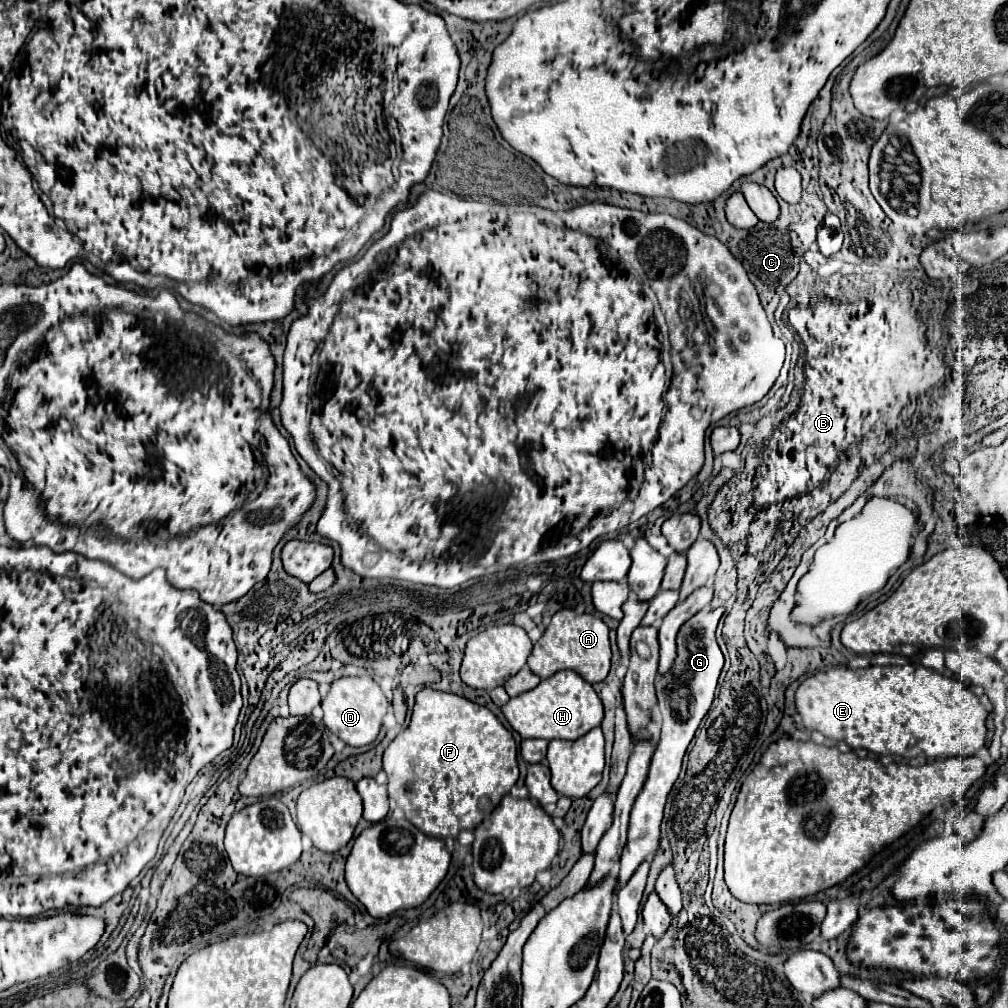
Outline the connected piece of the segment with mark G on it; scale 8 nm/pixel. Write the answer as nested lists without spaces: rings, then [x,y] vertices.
[[[723,607],[711,609],[711,611],[703,609],[697,615],[693,615],[693,619],[689,619],[677,635],[677,651],[679,653],[677,653],[677,663],[673,663],[673,671],[669,671],[669,675],[657,675],[657,679],[655,679],[659,711],[663,717],[663,729],[661,729],[657,749],[651,757],[647,781],[645,781],[645,785],[643,785],[641,793],[637,795],[633,809],[631,809],[629,835],[627,835],[627,843],[625,843],[623,855],[621,855],[621,867],[619,867],[619,875],[617,875],[615,893],[619,893],[621,887],[625,887],[625,883],[633,877],[633,873],[637,871],[637,867],[643,861],[647,861],[651,855],[655,855],[659,851],[661,821],[663,821],[663,809],[667,803],[667,795],[679,777],[683,755],[685,755],[701,719],[707,715],[707,711],[711,707],[717,679],[719,679],[719,673],[723,667],[723,653],[715,641],[715,629],[717,629],[717,623],[719,623],[723,611],[725,611]]]

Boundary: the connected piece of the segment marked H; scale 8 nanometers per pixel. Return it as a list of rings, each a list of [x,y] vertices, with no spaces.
[[[559,671],[543,679],[535,689],[511,697],[501,707],[509,725],[525,739],[569,739],[575,741],[603,721],[603,705],[593,687],[575,671]]]

